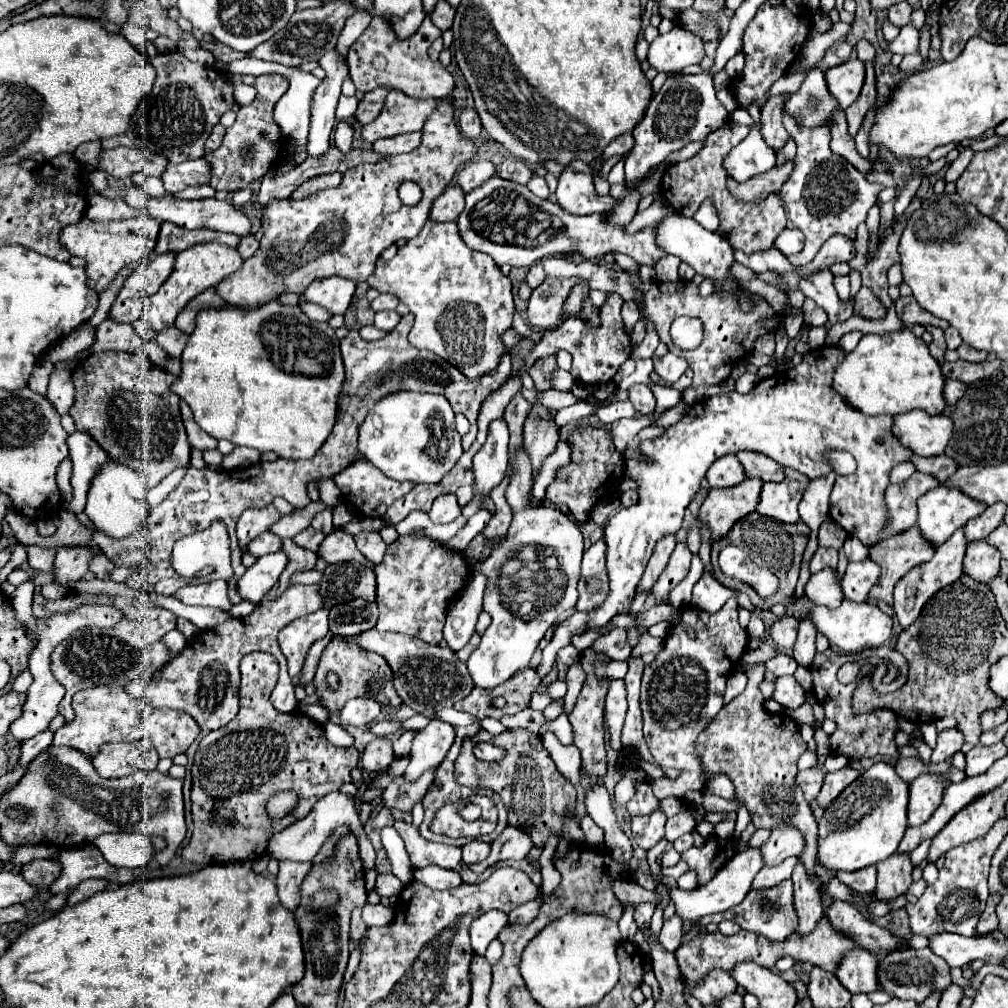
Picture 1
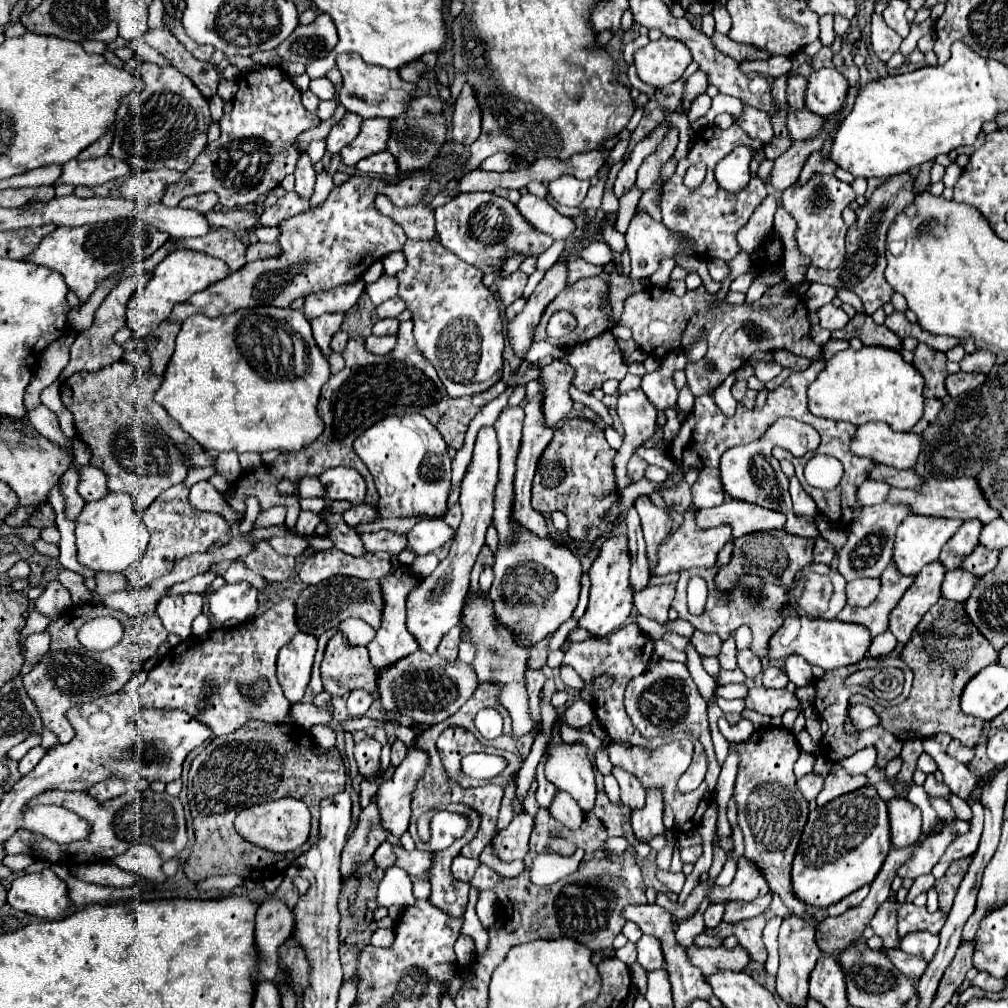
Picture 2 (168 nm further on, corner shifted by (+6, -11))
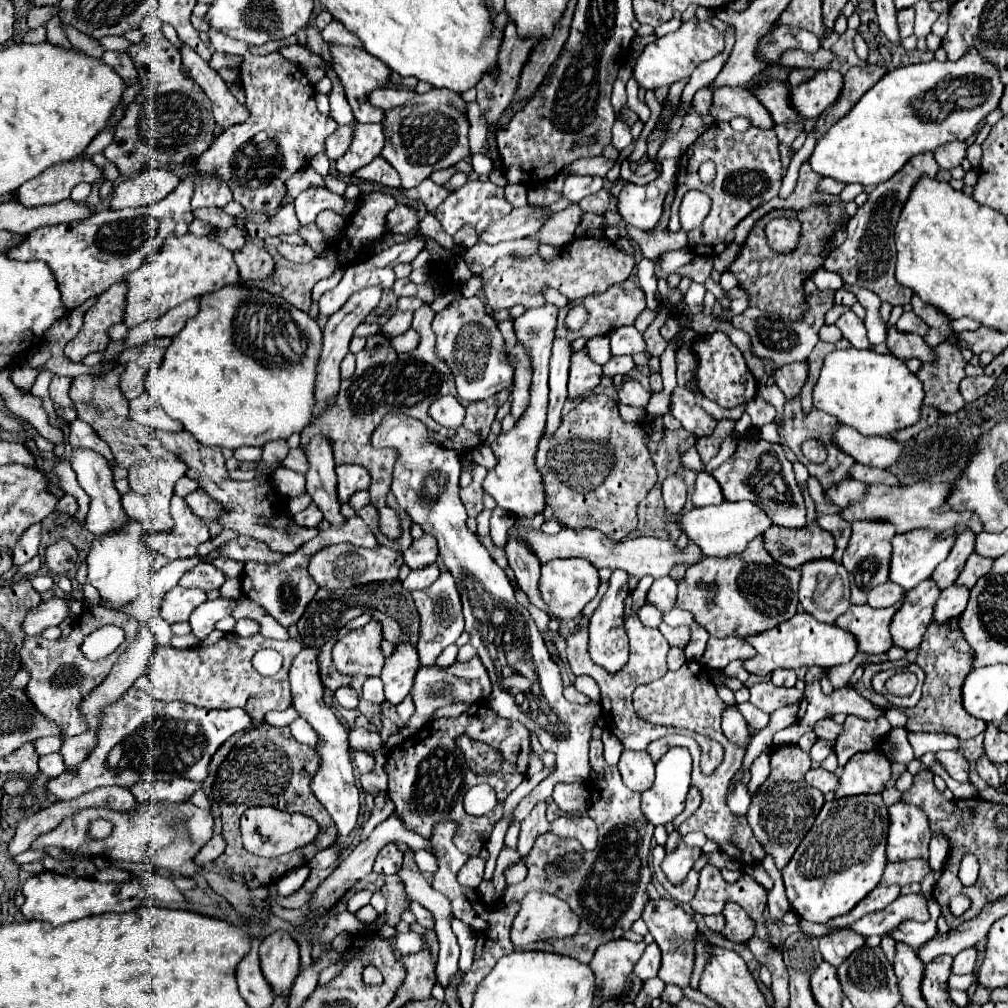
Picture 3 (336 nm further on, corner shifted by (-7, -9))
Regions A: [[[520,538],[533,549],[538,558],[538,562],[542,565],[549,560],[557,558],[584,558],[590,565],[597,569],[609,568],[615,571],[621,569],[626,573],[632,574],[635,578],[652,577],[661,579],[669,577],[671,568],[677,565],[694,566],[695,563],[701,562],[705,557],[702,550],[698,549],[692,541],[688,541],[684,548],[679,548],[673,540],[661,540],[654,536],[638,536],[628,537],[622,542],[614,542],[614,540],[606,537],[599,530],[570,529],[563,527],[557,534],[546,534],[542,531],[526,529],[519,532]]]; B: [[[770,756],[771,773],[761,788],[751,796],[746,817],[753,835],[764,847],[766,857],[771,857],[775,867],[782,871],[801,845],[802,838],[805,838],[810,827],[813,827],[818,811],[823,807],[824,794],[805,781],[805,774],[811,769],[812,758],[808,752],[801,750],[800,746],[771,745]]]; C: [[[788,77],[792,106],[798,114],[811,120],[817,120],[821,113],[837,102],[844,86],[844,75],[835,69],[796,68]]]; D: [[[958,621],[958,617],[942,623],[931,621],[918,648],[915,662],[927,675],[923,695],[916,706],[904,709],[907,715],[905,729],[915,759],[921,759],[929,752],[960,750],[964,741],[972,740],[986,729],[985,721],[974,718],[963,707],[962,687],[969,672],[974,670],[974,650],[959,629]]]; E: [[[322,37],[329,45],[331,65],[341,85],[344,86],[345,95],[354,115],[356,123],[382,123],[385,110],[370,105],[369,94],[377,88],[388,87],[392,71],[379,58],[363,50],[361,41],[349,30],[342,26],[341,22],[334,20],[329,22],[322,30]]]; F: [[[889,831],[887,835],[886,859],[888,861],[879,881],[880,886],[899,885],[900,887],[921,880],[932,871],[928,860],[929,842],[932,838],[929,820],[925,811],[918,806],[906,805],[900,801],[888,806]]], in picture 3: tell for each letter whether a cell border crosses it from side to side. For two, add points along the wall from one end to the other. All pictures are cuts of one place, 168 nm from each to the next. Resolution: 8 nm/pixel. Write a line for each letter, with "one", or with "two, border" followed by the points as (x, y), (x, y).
A: one
B: one
C: two, border (816, 71), (807, 81), (791, 87)
D: two, border (908, 733), (911, 731), (944, 732), (957, 736), (963, 741)
E: two, border (330, 45), (339, 44), (361, 47)
F: two, border (927, 859), (912, 857), (907, 860), (891, 861), (888, 863)

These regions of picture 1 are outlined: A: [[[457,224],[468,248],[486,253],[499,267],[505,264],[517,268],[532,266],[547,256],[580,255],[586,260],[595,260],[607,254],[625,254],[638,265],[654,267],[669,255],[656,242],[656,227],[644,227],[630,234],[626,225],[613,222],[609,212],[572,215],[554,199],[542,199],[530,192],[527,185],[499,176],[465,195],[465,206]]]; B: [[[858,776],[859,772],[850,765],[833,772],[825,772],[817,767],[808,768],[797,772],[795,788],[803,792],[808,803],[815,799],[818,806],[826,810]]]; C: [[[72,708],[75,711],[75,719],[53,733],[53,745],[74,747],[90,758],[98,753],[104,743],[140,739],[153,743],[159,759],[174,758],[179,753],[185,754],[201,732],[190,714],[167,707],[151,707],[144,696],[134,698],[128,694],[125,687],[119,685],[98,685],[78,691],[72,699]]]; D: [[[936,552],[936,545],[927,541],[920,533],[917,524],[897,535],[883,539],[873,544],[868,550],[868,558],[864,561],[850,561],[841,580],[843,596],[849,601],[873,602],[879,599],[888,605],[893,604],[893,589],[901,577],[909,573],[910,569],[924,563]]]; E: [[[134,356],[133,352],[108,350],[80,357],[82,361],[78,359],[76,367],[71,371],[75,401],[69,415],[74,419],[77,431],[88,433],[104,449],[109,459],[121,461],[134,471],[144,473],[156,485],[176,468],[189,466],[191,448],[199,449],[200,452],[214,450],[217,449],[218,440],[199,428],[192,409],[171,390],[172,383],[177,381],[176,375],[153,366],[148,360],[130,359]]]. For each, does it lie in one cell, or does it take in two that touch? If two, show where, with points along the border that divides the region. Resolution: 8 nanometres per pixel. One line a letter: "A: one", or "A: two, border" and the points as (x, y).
A: one
B: two, border (825, 772), (821, 789), (815, 796), (815, 799)
C: one
D: two, border (868, 558), (873, 560), (880, 569), (874, 586), (867, 595), (868, 599)
E: two, border (180, 400), (178, 404), (180, 416), (191, 447)

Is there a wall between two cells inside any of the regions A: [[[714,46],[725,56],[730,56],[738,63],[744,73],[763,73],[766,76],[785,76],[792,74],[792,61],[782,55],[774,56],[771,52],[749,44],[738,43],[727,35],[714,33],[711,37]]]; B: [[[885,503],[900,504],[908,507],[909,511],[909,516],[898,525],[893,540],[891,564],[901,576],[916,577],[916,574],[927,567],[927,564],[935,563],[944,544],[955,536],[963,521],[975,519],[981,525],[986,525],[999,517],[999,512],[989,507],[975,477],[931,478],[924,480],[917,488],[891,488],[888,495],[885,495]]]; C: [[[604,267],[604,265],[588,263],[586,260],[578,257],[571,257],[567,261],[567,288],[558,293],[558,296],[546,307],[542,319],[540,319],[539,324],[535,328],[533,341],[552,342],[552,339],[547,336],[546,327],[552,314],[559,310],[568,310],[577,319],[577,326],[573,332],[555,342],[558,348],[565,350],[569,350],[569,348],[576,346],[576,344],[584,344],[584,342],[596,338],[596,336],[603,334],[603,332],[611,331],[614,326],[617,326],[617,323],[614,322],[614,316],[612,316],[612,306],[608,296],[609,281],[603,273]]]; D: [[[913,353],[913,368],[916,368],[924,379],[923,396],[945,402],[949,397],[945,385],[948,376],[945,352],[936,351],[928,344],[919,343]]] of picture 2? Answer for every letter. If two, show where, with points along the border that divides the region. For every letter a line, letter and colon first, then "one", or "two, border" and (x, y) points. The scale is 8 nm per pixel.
A: two, border (773, 56), (761, 61), (744, 60), (741, 63)
B: two, border (909, 515), (957, 518), (962, 521)
C: two, border (602, 273), (577, 279), (567, 287)
D: one

